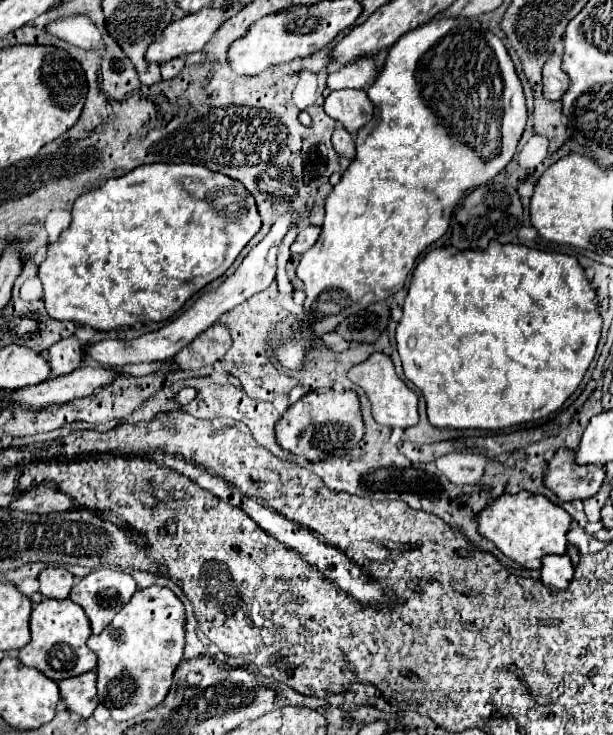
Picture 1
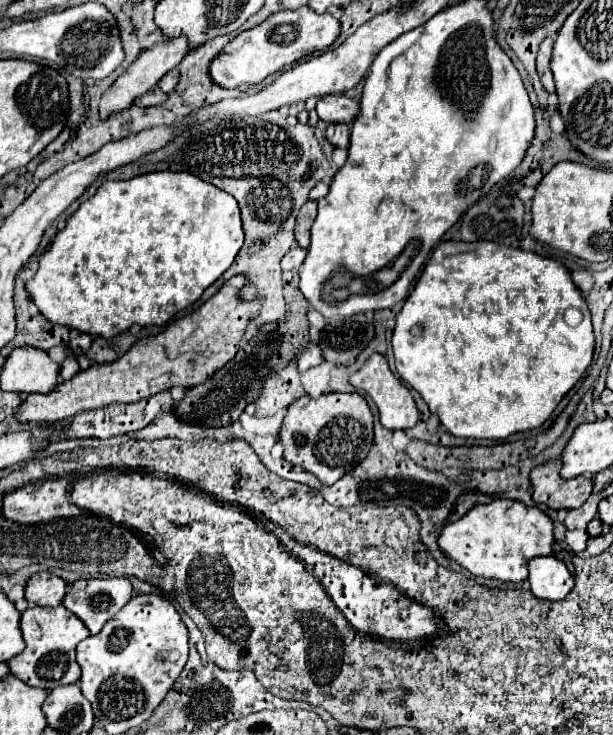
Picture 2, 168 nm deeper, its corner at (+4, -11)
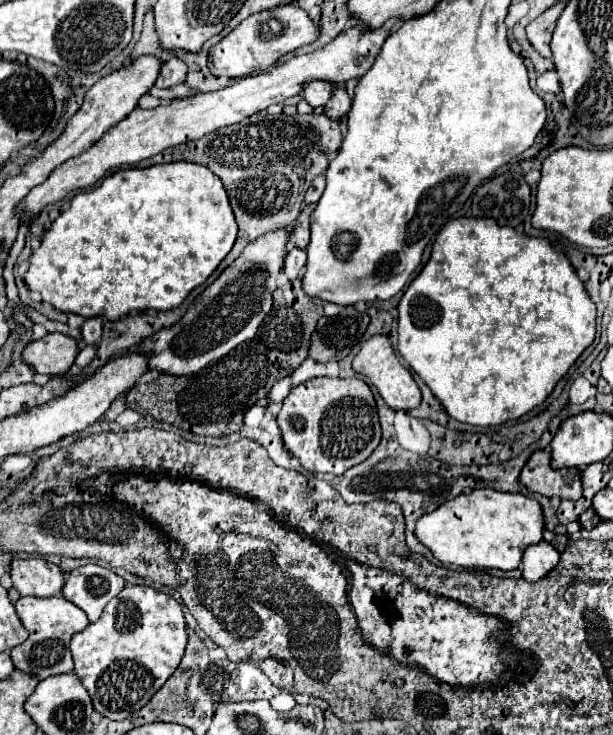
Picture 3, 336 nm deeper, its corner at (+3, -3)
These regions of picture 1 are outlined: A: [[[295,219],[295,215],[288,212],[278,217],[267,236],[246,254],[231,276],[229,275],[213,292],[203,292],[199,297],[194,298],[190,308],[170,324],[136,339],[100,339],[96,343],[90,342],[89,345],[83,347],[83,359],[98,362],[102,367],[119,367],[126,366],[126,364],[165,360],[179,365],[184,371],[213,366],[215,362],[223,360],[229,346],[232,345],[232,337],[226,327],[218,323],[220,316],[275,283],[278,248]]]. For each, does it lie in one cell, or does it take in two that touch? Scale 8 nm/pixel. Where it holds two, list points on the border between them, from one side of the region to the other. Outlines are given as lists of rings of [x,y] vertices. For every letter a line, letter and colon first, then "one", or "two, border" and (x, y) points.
A: two, border (217, 323), (213, 323), (198, 334), (170, 361)

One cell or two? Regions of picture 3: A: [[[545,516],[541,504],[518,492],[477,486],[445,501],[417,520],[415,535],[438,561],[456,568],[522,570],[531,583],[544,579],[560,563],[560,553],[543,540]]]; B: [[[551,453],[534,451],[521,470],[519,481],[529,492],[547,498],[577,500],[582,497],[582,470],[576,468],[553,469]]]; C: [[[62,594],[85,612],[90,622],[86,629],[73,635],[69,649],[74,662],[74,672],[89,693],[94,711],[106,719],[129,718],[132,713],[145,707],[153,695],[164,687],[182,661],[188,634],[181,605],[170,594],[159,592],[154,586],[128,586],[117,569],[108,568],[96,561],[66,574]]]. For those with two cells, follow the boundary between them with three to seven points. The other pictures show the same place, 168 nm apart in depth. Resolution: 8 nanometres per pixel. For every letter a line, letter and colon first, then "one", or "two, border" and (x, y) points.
A: two, border (543, 540), (531, 544), (523, 552), (521, 568)
B: one
C: two, border (126, 584), (104, 607), (97, 620), (90, 623)

